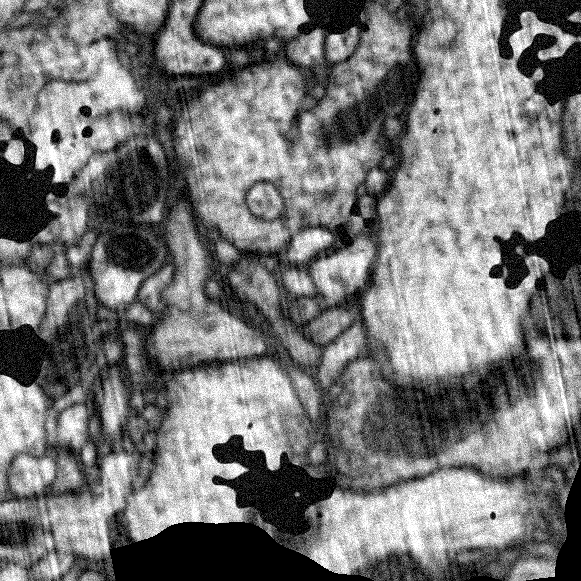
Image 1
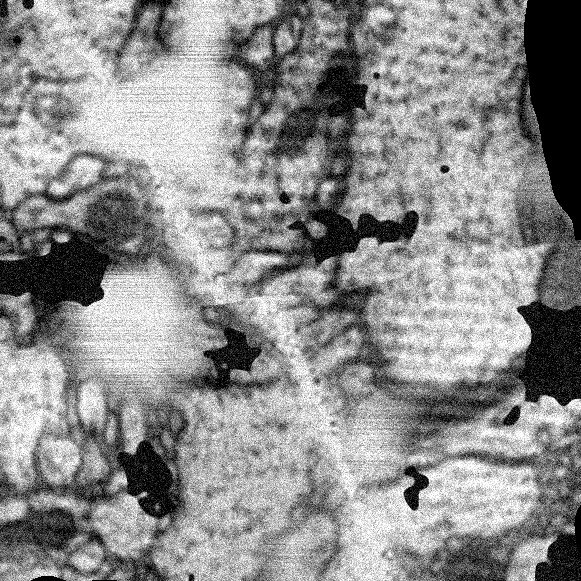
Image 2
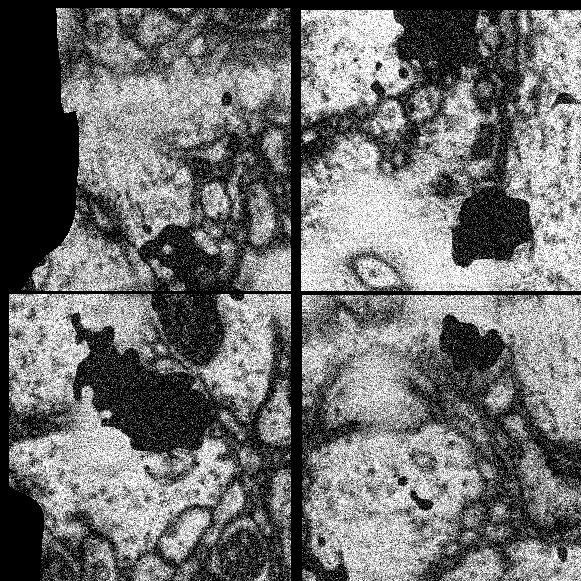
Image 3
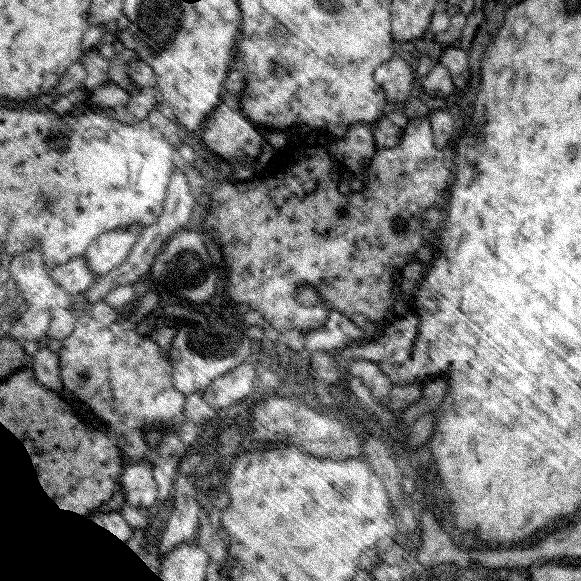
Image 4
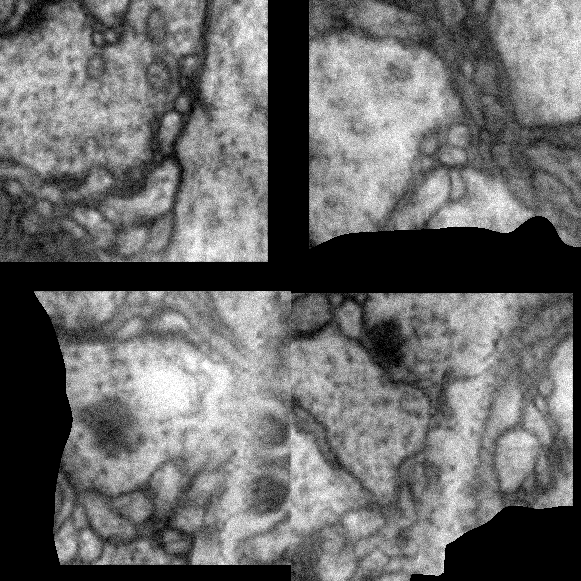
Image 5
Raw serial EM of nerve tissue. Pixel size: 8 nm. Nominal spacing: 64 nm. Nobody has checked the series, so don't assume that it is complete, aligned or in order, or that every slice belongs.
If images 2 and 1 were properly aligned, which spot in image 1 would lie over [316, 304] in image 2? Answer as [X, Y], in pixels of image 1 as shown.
[326, 296]

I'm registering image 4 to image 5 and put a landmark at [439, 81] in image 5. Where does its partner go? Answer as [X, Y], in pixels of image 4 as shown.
[378, 500]

